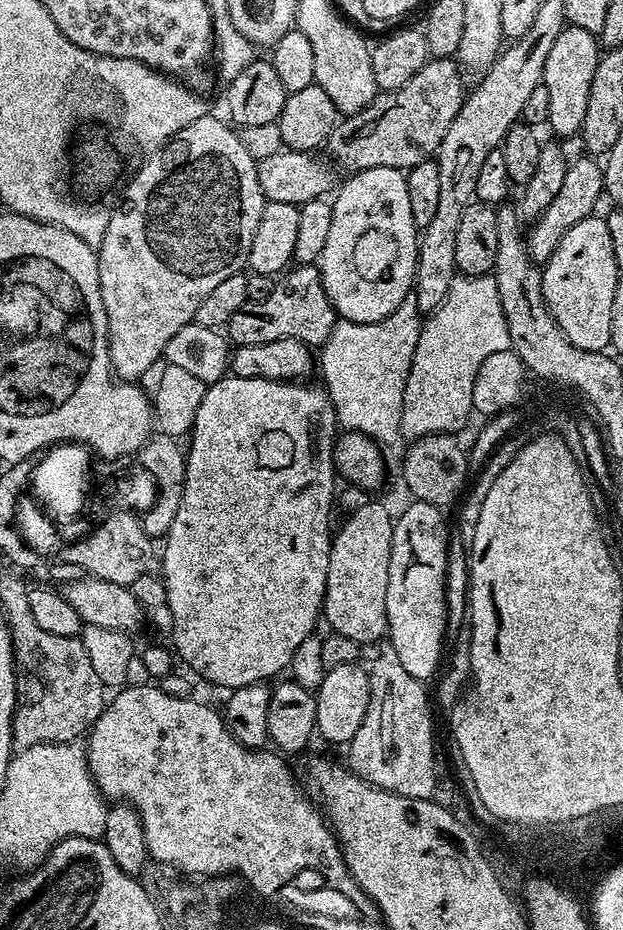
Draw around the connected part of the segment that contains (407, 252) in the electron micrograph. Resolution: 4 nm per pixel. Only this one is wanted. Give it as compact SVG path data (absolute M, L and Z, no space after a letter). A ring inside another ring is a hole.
M367 168L366 170L362 170L361 172L351 173L347 177L349 180L339 185L335 189L334 197L336 196L336 200L333 199L331 201L332 205L332 213L330 214L330 231L328 236L326 237L326 246L322 246L322 254L320 255L320 259L318 261L318 267L320 269L320 277L322 278L322 286L326 290L326 294L330 298L330 302L334 306L334 310L336 311L337 317L341 320L349 320L350 322L356 323L374 323L378 322L380 319L386 319L388 315L393 314L394 310L398 309L398 306L401 305L403 300L407 298L407 296L413 291L415 282L416 282L416 250L418 247L418 229L416 227L416 223L414 222L414 214L410 214L410 194L406 191L406 175L399 168Z

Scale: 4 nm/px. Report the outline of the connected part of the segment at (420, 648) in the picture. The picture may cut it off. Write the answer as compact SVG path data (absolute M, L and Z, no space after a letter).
M417 499L411 503L401 516L395 517L392 526L392 549L386 582L386 640L394 654L398 654L398 662L402 662L406 674L428 682L441 667L440 655L444 652L444 636L448 632L444 577L448 574L450 532L444 529L445 513L441 509Z

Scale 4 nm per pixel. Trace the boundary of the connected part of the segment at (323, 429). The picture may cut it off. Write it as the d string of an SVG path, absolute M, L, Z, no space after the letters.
M228 374L223 379L214 381L213 384L207 385L202 398L202 406L198 406L198 414L192 423L192 431L190 439L186 444L186 482L184 483L184 493L182 494L182 506L178 506L178 514L174 517L174 522L170 526L164 544L164 556L162 552L162 568L164 564L164 572L162 571L162 579L166 586L166 602L170 606L170 614L172 615L172 626L170 635L172 635L171 647L174 649L175 655L180 656L201 676L204 680L209 680L212 684L217 684L223 690L231 690L233 688L241 688L242 686L250 686L251 684L262 684L271 681L271 676L276 676L280 671L287 669L291 665L294 658L294 650L298 650L298 646L302 646L302 642L306 642L306 638L313 635L317 631L316 619L319 621L322 616L324 607L324 591L326 590L326 574L330 566L330 550L332 549L333 529L328 529L328 515L332 512L332 504L334 508L334 497L338 492L338 473L335 464L335 448L338 437L338 423L335 414L335 408L331 404L331 399L323 387L307 388L304 382L289 382L287 380L267 380L266 378L238 378L237 376Z

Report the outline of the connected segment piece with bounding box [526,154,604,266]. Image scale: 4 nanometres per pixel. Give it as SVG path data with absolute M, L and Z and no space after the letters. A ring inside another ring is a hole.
M584 154L581 160L573 159L566 170L566 178L558 190L558 195L546 210L536 220L531 221L529 230L526 232L526 243L528 246L528 255L536 262L537 265L547 264L549 258L558 250L558 242L566 238L566 230L570 226L578 226L587 216L593 215L597 211L596 203L602 200L604 196L604 169L599 163L592 160L593 157Z

